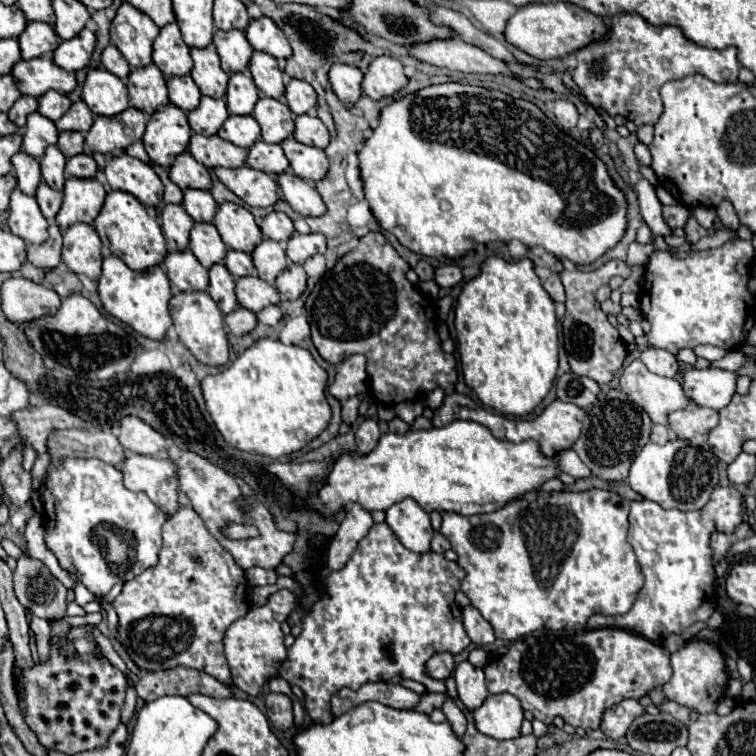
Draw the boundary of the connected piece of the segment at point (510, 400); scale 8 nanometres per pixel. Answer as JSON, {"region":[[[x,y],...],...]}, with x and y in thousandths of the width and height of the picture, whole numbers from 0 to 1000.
{"region":[[[646,340],[635,364],[614,377],[606,393],[601,430],[606,438],[614,504],[630,520],[630,525],[648,541],[667,549],[701,549],[730,515],[738,491],[738,435],[733,398],[722,393],[722,385],[706,361],[704,345],[688,343],[672,348],[661,340]]]}

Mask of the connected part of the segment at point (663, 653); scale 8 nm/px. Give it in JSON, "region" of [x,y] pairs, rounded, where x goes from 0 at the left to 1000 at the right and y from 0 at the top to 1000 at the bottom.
{"region":[[[799,829],[799,832],[775,832],[770,837],[759,837],[759,835],[725,835],[725,837],[701,837],[696,840],[693,845],[685,845],[680,851],[675,851],[672,861],[656,872],[656,874],[648,874],[643,882],[640,882],[640,893],[643,893],[643,911],[646,917],[677,917],[680,922],[688,925],[690,930],[690,938],[693,940],[701,940],[706,946],[706,951],[714,951],[717,956],[728,959],[733,954],[733,948],[743,948],[749,956],[754,956],[757,962],[772,962],[772,964],[791,964],[794,954],[796,954],[796,943],[825,927],[825,925],[847,925],[852,922],[854,917],[860,917],[865,909],[870,906],[878,906],[886,896],[889,896],[889,882],[886,882],[886,861],[881,861],[878,856],[862,851],[862,848],[854,848],[852,843],[844,843],[844,837],[839,835],[831,835],[831,832],[820,832],[820,829]]]}

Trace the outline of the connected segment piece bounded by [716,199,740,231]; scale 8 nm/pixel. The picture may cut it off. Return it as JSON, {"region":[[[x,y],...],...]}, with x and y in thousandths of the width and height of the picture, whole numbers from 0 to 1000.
{"region":[[[958,263],[950,274],[947,274],[947,282],[950,282],[950,287],[952,287],[952,292],[958,295],[958,300],[960,303],[968,303],[968,306],[974,306],[976,303],[976,284],[974,284],[974,279],[971,279],[971,274],[968,274],[968,269],[963,266],[963,263]]]}

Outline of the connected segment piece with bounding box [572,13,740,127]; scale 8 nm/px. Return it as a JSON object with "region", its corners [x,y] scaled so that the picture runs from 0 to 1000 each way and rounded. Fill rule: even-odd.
{"region":[[[817,17],[804,25],[802,49],[759,67],[765,81],[757,94],[757,104],[765,112],[767,123],[786,142],[799,144],[807,155],[823,152],[836,155],[841,168],[865,165],[876,147],[873,144],[873,115],[889,104],[905,104],[910,99],[926,97],[947,110],[971,110],[976,107],[979,83],[974,78],[974,65],[934,65],[910,54],[902,41],[892,33],[860,33],[844,17]],[[786,81],[794,81],[796,99],[783,94]]]}

